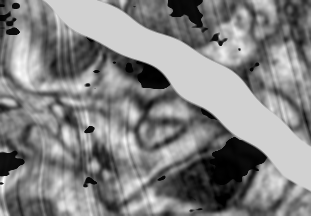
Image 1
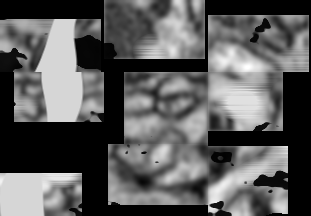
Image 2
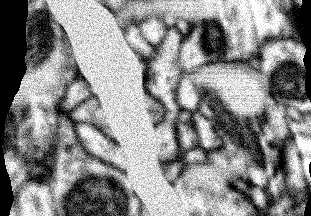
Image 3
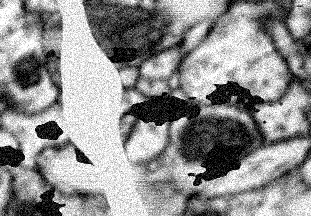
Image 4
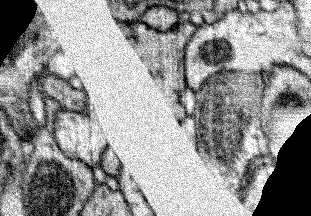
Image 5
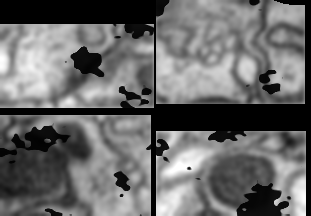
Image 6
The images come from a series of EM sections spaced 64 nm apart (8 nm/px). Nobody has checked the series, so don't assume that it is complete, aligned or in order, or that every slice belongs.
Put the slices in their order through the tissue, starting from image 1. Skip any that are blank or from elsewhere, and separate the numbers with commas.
1, 2, 3, 4, 5, 6

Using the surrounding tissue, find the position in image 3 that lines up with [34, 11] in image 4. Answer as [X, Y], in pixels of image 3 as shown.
[258, 48]

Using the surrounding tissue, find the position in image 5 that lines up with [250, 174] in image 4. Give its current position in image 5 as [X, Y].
[10, 202]

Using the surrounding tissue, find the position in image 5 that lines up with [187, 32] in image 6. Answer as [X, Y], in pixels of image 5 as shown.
[55, 95]

